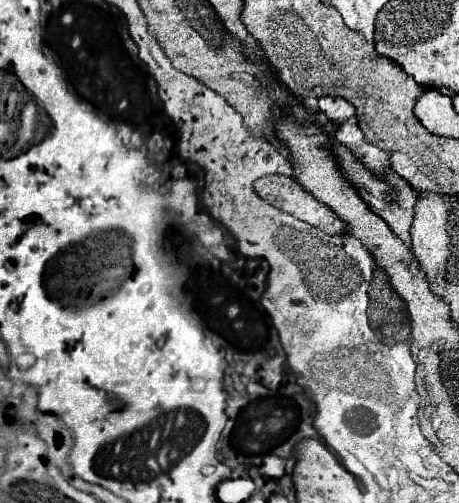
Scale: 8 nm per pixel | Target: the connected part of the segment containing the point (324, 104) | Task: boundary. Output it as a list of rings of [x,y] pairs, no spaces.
[[[319,97],[319,109],[335,125],[341,125],[341,123],[345,123],[347,119],[351,119],[355,115],[353,105],[349,105],[341,97]]]

